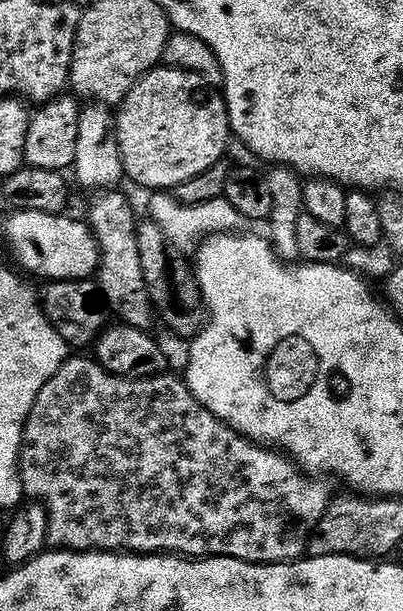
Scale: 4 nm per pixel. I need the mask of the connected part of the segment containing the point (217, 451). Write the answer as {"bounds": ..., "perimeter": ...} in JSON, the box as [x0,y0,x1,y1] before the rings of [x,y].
{"bounds":[19,356,333,565],"perimeter":[[[72,356],[61,367],[61,371],[57,371],[57,375],[53,375],[53,379],[49,379],[49,383],[45,383],[45,387],[41,391],[41,395],[37,399],[37,403],[31,412],[31,418],[27,420],[27,428],[23,430],[23,452],[19,462],[19,472],[23,479],[23,492],[32,502],[44,505],[49,515],[49,531],[47,532],[47,543],[52,550],[70,549],[72,553],[138,553],[140,555],[178,555],[188,559],[202,559],[205,557],[232,557],[238,561],[248,561],[254,565],[282,565],[289,561],[298,561],[308,552],[312,536],[316,529],[319,528],[321,519],[327,514],[327,509],[333,500],[333,492],[329,486],[323,482],[323,479],[316,479],[314,476],[308,475],[304,470],[295,464],[292,458],[284,455],[282,452],[276,451],[271,447],[264,447],[247,437],[242,437],[236,429],[231,429],[221,419],[217,419],[201,404],[197,398],[191,393],[186,380],[182,376],[171,377],[172,375],[160,375],[158,377],[118,377],[109,371],[105,371],[99,366],[98,361],[87,357]]]}

